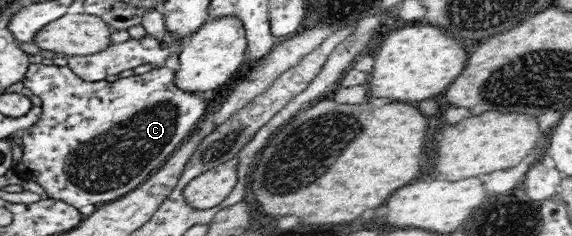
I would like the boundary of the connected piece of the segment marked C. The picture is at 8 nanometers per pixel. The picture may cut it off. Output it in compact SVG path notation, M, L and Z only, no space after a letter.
M34 64L30 65L28 71L24 75L24 79L21 79L22 85L26 89L32 90L35 96L38 96L42 100L42 115L36 123L29 125L23 131L20 131L20 137L22 142L22 155L20 159L16 159L16 168L26 169L28 173L32 173L32 179L34 183L38 183L42 189L54 200L59 200L74 208L82 207L86 204L101 205L115 199L118 199L121 195L124 195L127 191L132 191L137 185L140 185L143 181L148 179L148 176L156 169L183 141L183 139L194 129L198 122L206 115L206 101L198 98L196 95L185 95L185 93L179 93L173 85L171 85L171 79L174 70L167 66L153 67L150 71L142 73L141 75L133 75L126 78L118 78L114 82L96 81L90 82L78 77L72 71L70 66L58 66L58 65L44 65Z

